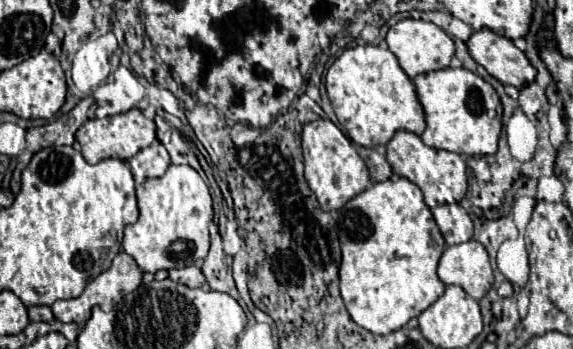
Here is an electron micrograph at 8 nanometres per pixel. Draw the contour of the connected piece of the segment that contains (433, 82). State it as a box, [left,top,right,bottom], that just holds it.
[414,68,502,156]

